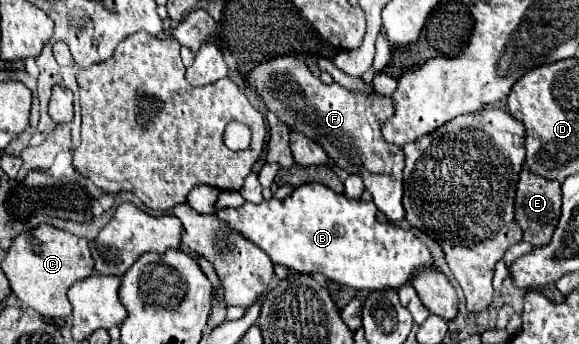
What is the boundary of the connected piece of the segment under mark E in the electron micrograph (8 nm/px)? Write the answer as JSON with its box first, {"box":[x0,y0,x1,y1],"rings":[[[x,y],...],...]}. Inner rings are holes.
{"box":[515,166,561,248],"rings":[[[525,166],[519,176],[519,186],[517,186],[517,216],[515,220],[523,228],[523,240],[529,242],[535,248],[547,246],[553,230],[557,228],[557,220],[561,218],[561,188],[557,180],[547,180],[543,176],[537,176],[529,172]]]}

